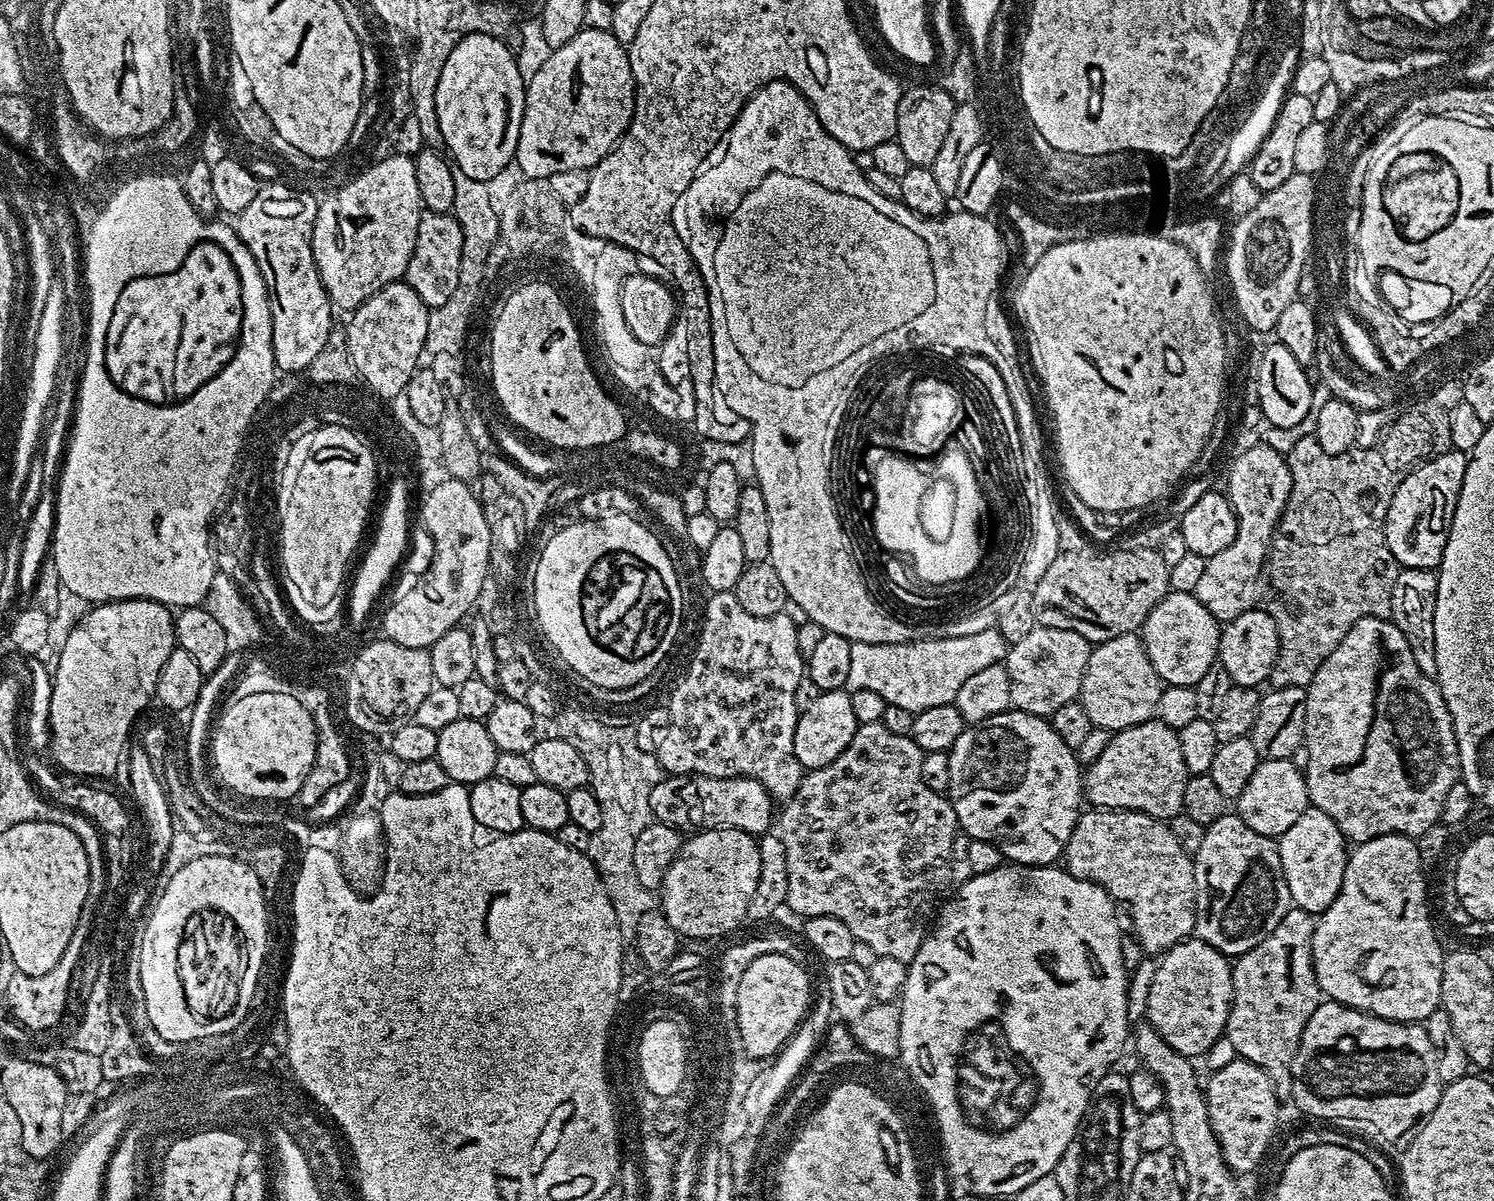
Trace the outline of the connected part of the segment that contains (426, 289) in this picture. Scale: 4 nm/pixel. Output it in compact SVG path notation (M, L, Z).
M421 211L414 254L410 254L403 279L412 288L419 303L431 310L443 306L458 286L458 262L462 262L462 226L452 212Z

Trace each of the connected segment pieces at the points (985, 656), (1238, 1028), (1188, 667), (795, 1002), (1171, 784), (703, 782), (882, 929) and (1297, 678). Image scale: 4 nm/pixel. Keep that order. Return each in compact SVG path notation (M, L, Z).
M999 627L978 630L978 634L962 634L958 638L941 640L911 640L908 644L861 644L853 643L850 650L850 678L847 687L852 690L874 690L888 704L902 706L913 714L930 710L930 706L953 703L968 679L986 666L1001 663L1008 655L1009 645L1002 638Z
M1293 906L1265 940L1232 964L1232 1008L1226 1040L1232 1043L1239 1059L1260 1068L1276 1086L1291 1085L1292 1062L1300 1049L1302 1030L1306 1030L1310 1014L1322 1002L1312 965L1315 929L1313 913Z
M1169 591L1168 595L1162 598L1162 602L1158 602L1158 606L1154 606L1154 610L1150 610L1142 629L1142 639L1146 654L1161 681L1165 685L1177 684L1191 688L1206 674L1211 664L1218 660L1221 631L1221 621L1216 620L1214 614L1210 614L1210 610L1206 610L1206 606L1202 606L1202 602L1198 602L1196 595L1190 592Z
M768 953L747 967L738 985L736 1018L741 1044L748 1056L761 1061L766 1056L775 1057L808 1016L813 985L804 968L803 963L791 961L782 953Z
M1155 718L1142 722L1141 724L1135 724L1129 728L1123 728L1121 732L1109 735L1108 745L1106 750L1102 750L1102 754L1098 754L1098 758L1094 758L1092 764L1087 765L1086 771L1082 776L1082 792L1088 800L1093 809L1096 810L1115 810L1117 812L1141 812L1147 816L1152 816L1155 820L1162 820L1167 822L1171 816L1178 815L1184 807L1182 802L1182 794L1186 790L1186 782L1188 781L1190 773L1186 770L1186 762L1182 762L1182 742L1180 741L1180 733L1177 729L1166 726L1161 720Z
M665 775L650 790L650 810L659 823L687 829L689 824L692 830L707 830L709 828L733 828L739 832L747 832L753 838L759 838L769 831L774 824L774 801L762 782L749 776L731 776L730 778L714 778L713 776L673 776Z
M883 722L859 725L842 754L829 765L805 771L798 790L778 812L778 834L786 846L790 873L787 911L799 918L838 918L850 926L857 945L865 944L873 957L898 958L906 965L918 954L929 931L936 895L950 884L952 847L958 833L952 801L945 793L930 790L922 778L923 757L911 736L892 733Z
M1431 392L1430 395L1417 399L1415 403L1416 405L1413 406L1412 412L1401 411L1395 423L1387 429L1386 440L1388 438L1388 444L1381 443L1379 446L1371 448L1355 447L1351 448L1349 452L1343 452L1342 454L1326 454L1326 450L1322 450L1322 446L1318 446L1315 435L1310 435L1296 436L1293 439L1292 449L1287 449L1286 459L1288 461L1288 469L1290 470L1290 478L1292 479L1290 498L1286 502L1284 513L1280 515L1280 521L1276 527L1276 532L1272 536L1272 547L1268 549L1266 561L1266 580L1272 583L1272 592L1276 595L1272 600L1272 605L1270 605L1270 611L1278 630L1278 654L1267 679L1267 683L1272 688L1285 688L1286 686L1307 688L1308 683L1314 678L1314 674L1322 666L1322 662L1326 662L1326 658L1330 658L1330 654L1342 642L1342 638L1346 638L1346 634L1350 634L1350 630L1357 622L1362 618L1370 618L1371 616L1379 616L1381 618L1391 617L1394 582L1402 569L1386 542L1386 534L1384 533L1386 514L1390 510L1390 502L1396 493L1397 484L1418 463L1416 455L1419 454L1420 448L1416 445L1416 439L1424 440L1425 453L1431 454L1438 447L1436 444L1436 395Z

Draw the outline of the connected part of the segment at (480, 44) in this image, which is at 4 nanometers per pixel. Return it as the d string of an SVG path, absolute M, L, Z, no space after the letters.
M470 33L462 37L450 50L446 66L438 78L436 90L436 110L438 126L444 139L443 147L448 148L447 155L451 163L475 180L488 181L504 166L515 161L518 146L518 130L524 117L524 89L526 82L518 74L518 66L513 49L504 45L505 41L498 36L487 36L486 33Z

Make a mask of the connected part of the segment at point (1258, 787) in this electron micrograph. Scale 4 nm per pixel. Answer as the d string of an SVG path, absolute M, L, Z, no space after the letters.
M1261 760L1246 782L1246 790L1234 801L1235 811L1250 826L1250 830L1258 830L1258 834L1278 838L1302 818L1309 807L1308 787L1301 769L1295 768L1291 760Z

